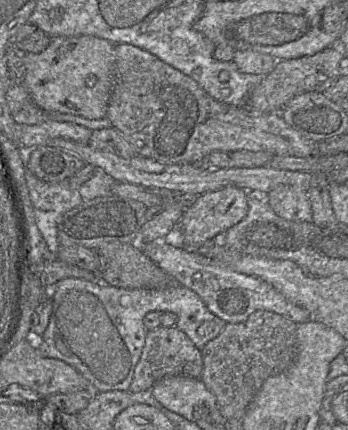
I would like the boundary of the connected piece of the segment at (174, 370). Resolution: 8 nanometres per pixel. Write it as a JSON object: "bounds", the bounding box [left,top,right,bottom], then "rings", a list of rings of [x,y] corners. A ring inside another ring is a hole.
{"bounds":[129,326,203,393],"rings":[[[160,326],[154,330],[147,331],[145,345],[135,367],[129,392],[136,393],[152,389],[157,381],[175,375],[184,375],[200,379],[202,371],[203,361],[201,351],[194,345],[188,336],[176,326]]]}

